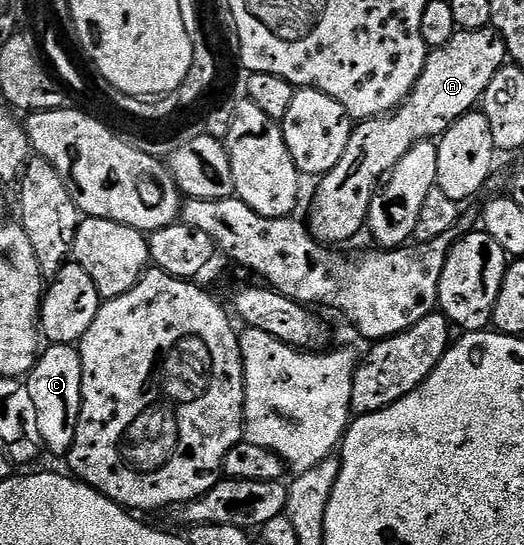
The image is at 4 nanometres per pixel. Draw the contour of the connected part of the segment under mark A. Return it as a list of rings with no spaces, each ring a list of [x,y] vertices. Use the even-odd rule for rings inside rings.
[[[492,28],[458,30],[447,44],[430,49],[425,55],[423,72],[408,98],[392,114],[358,121],[349,137],[347,152],[343,152],[343,160],[320,179],[321,187],[313,194],[313,207],[307,217],[313,237],[322,244],[341,244],[337,242],[355,237],[360,230],[362,233],[379,180],[415,144],[440,139],[455,120],[470,113],[482,101],[488,84],[506,62],[505,41]]]

